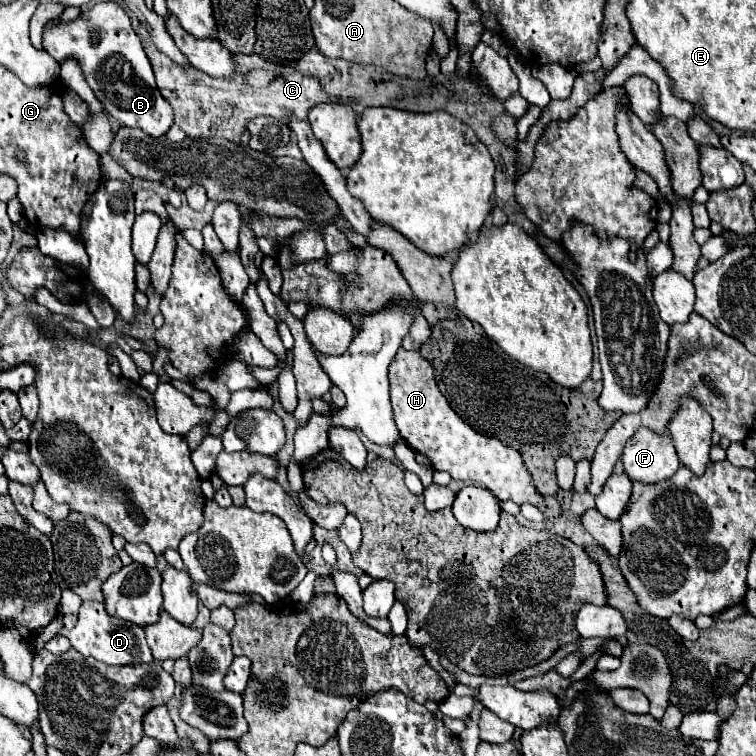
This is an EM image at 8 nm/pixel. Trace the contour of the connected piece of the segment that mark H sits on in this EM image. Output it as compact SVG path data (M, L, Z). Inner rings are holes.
M400 349L396 353L390 363L390 391L402 439L414 451L426 455L436 471L448 471L456 481L470 481L488 487L502 501L510 499L518 505L530 503L540 511L548 511L542 493L536 489L530 471L522 461L522 455L502 441L476 433L470 425L466 425L440 393L432 365L420 357L418 351Z

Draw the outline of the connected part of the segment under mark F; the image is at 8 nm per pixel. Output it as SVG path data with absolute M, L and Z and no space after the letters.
M644 427L626 443L622 461L630 481L640 481L644 485L670 479L680 467L672 437L658 435Z

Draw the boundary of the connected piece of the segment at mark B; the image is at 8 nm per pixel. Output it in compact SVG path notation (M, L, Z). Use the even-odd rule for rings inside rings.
M116 1L96 3L76 21L68 25L58 23L56 27L46 29L42 45L56 61L66 57L78 59L88 85L106 107L108 115L118 119L122 125L138 127L152 137L162 137L170 129L172 107L162 99L156 87L152 63L142 47L142 41L134 33L130 17Z

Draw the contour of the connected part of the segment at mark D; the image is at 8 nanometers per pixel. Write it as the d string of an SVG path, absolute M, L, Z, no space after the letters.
M86 601L80 607L78 623L72 631L66 633L72 647L78 649L84 657L94 657L106 665L130 665L130 663L152 663L152 653L144 639L144 629L140 625L132 625L130 621L122 621L114 615L106 613L104 603Z

